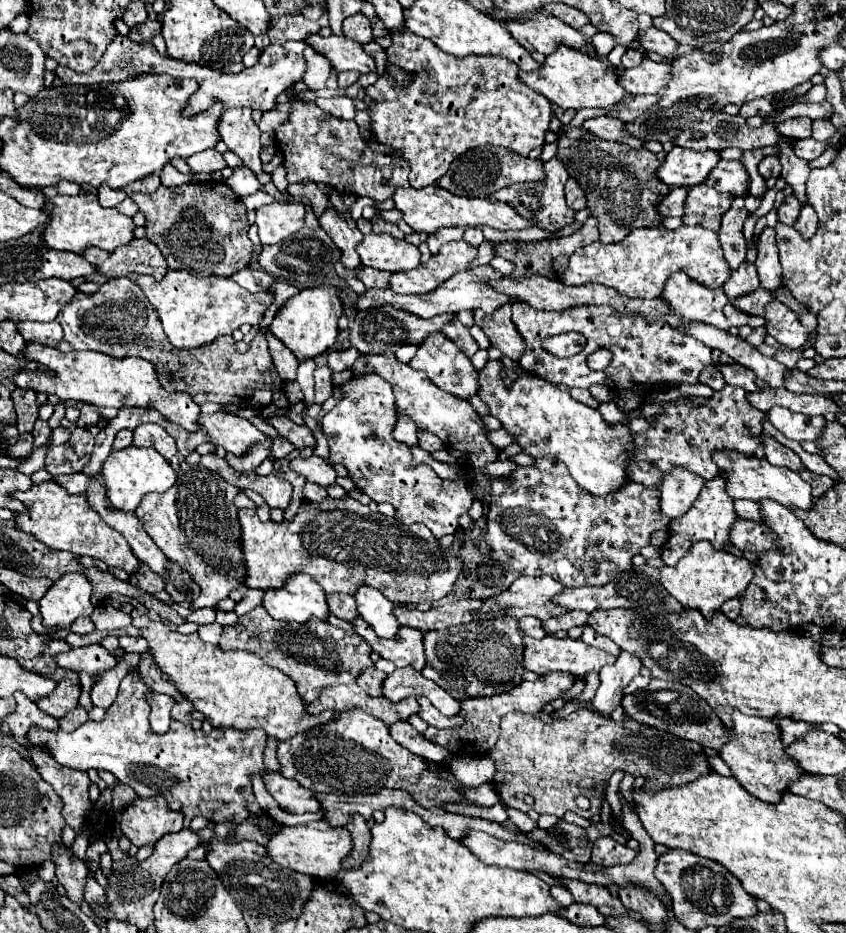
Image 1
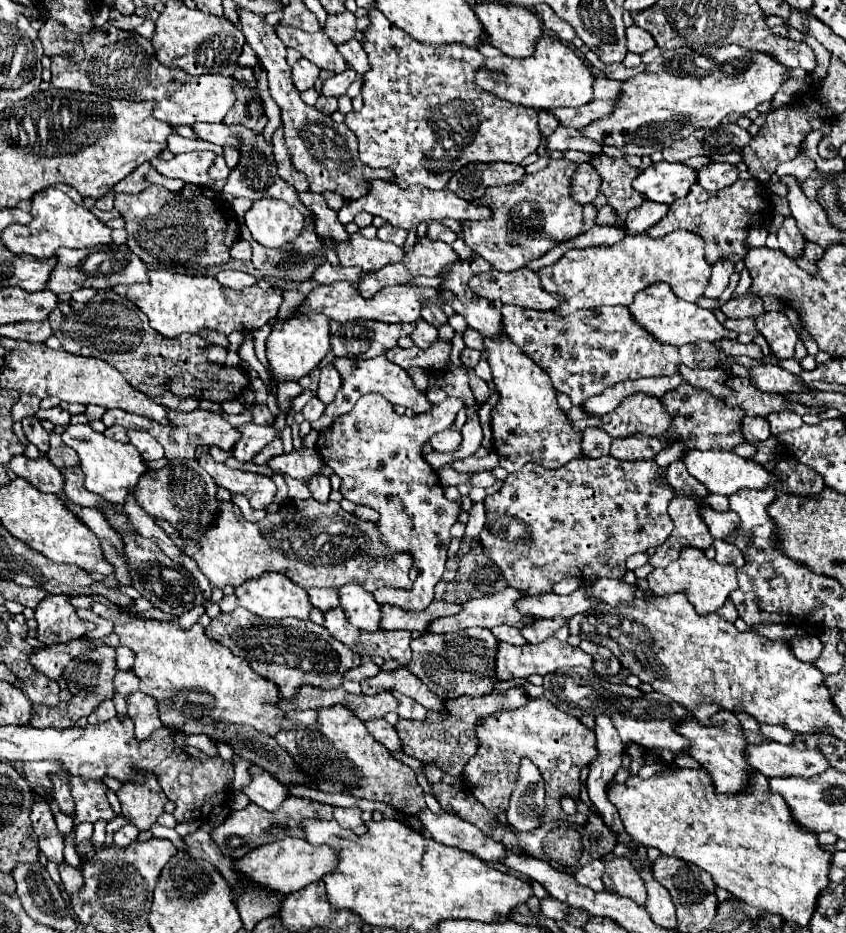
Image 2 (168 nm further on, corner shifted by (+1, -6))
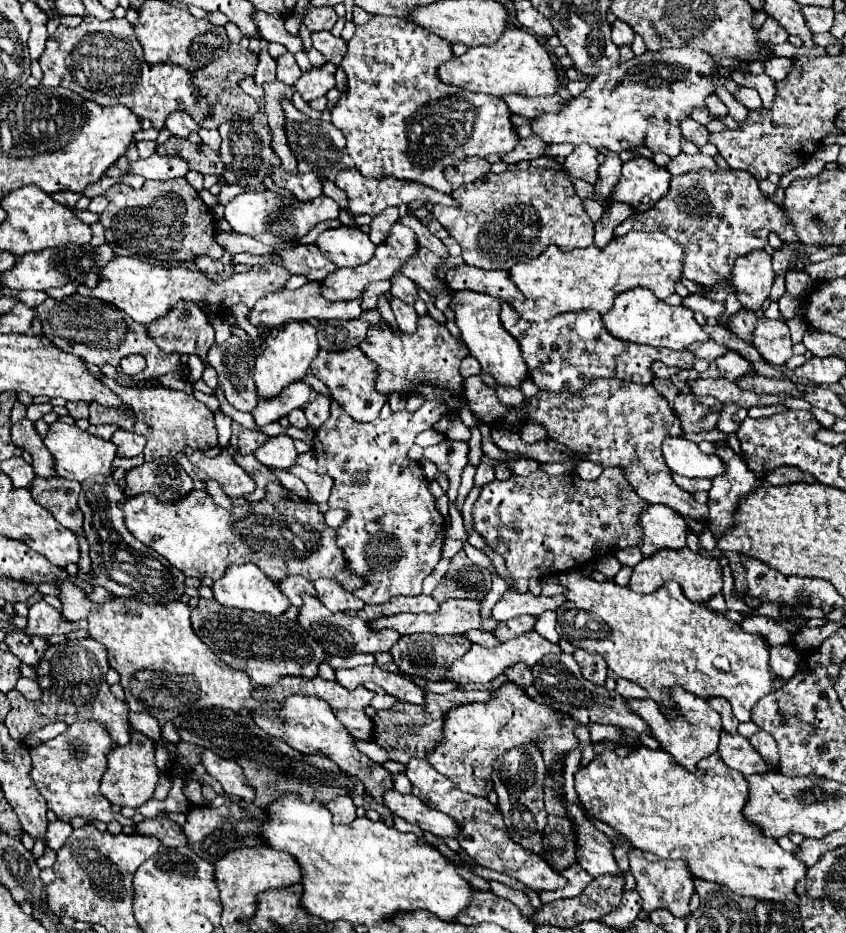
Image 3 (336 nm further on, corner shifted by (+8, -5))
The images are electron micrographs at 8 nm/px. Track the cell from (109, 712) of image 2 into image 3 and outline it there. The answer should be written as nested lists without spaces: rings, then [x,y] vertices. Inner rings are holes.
[[[74,722],[68,726],[68,730],[48,742],[42,742],[40,746],[30,750],[32,756],[32,780],[36,782],[38,792],[46,798],[48,808],[54,810],[58,820],[70,822],[72,818],[86,818],[90,822],[114,822],[116,820],[122,826],[137,825],[130,818],[124,817],[110,810],[110,802],[100,792],[100,780],[106,770],[106,756],[112,750],[112,740],[102,726],[102,722]]]

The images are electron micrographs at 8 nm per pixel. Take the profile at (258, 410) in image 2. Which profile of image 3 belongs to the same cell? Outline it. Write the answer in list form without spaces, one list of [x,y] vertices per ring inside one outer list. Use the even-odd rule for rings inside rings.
[[[230,336],[224,344],[212,346],[208,360],[218,372],[218,386],[224,390],[226,400],[240,412],[252,412],[258,404],[252,344]]]

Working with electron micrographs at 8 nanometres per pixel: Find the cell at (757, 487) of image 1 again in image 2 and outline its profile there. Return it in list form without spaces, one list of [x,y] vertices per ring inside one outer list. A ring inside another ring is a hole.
[[[689,449],[683,457],[683,463],[685,463],[687,471],[709,489],[709,493],[733,495],[739,489],[763,489],[763,487],[773,487],[777,483],[777,479],[769,471],[765,471],[759,463],[743,459],[731,451]]]

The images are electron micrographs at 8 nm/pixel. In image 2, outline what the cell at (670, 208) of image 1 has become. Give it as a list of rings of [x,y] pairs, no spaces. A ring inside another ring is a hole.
[[[643,201],[639,207],[635,207],[633,211],[627,213],[623,229],[625,229],[627,235],[645,233],[647,227],[651,227],[653,223],[657,223],[659,219],[663,219],[663,215],[667,215],[667,211],[669,211],[669,205]]]

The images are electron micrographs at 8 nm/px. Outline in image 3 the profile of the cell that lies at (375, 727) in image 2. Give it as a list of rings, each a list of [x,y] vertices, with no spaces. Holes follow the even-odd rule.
[[[336,710],[338,720],[348,728],[348,732],[358,740],[374,740],[372,738],[372,718],[366,712],[358,710]]]

